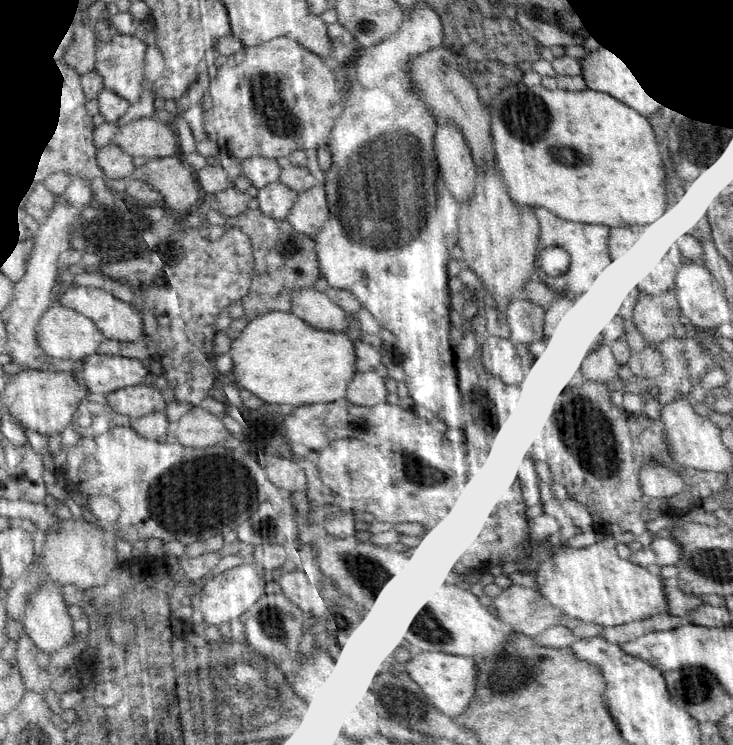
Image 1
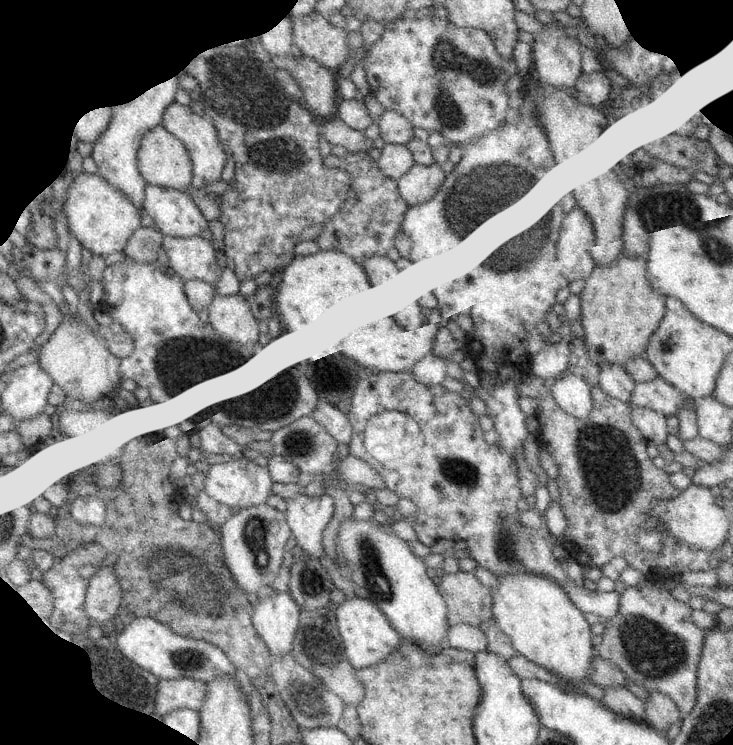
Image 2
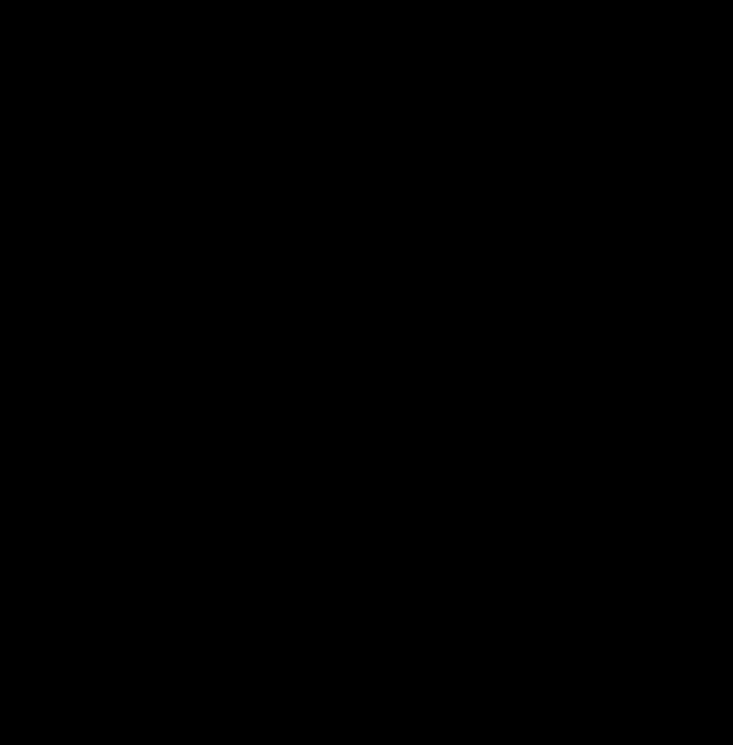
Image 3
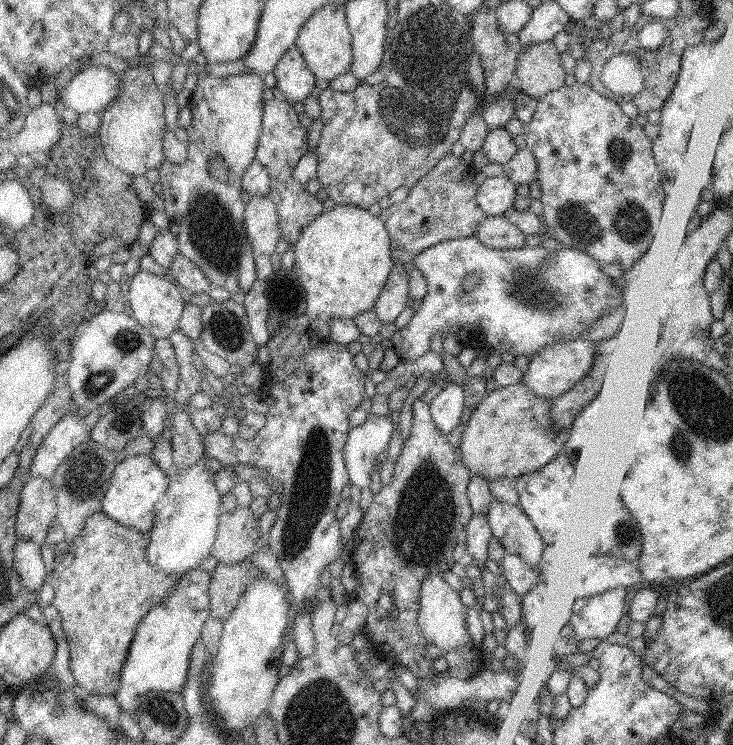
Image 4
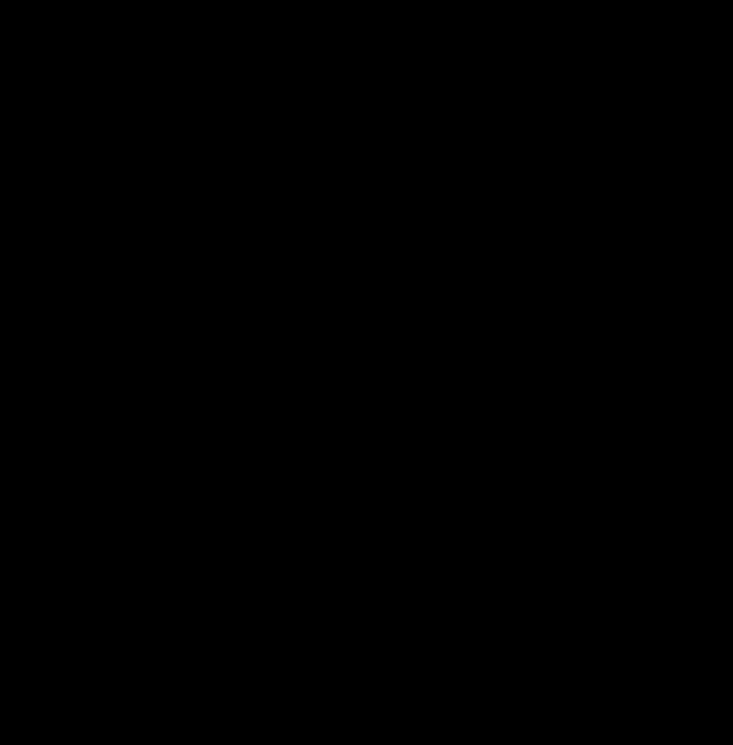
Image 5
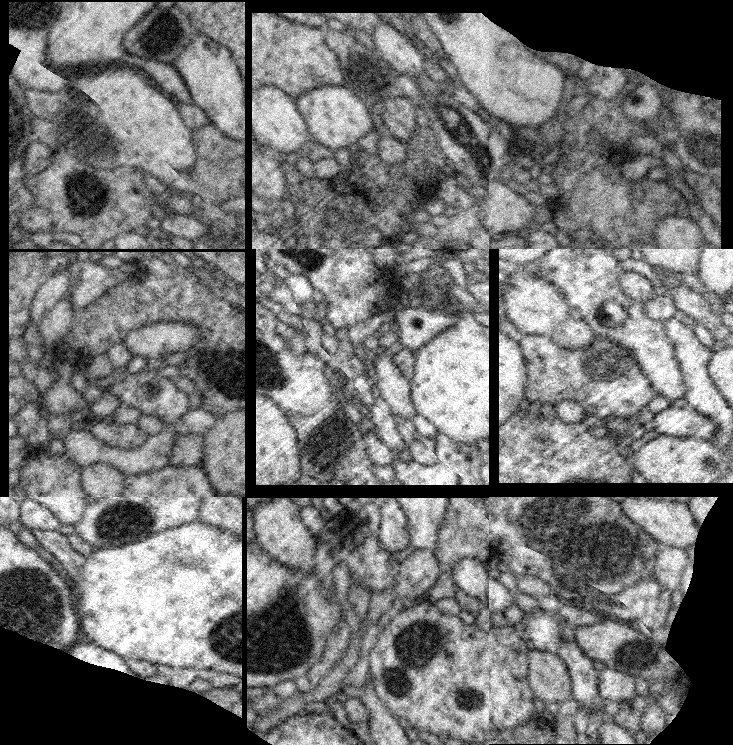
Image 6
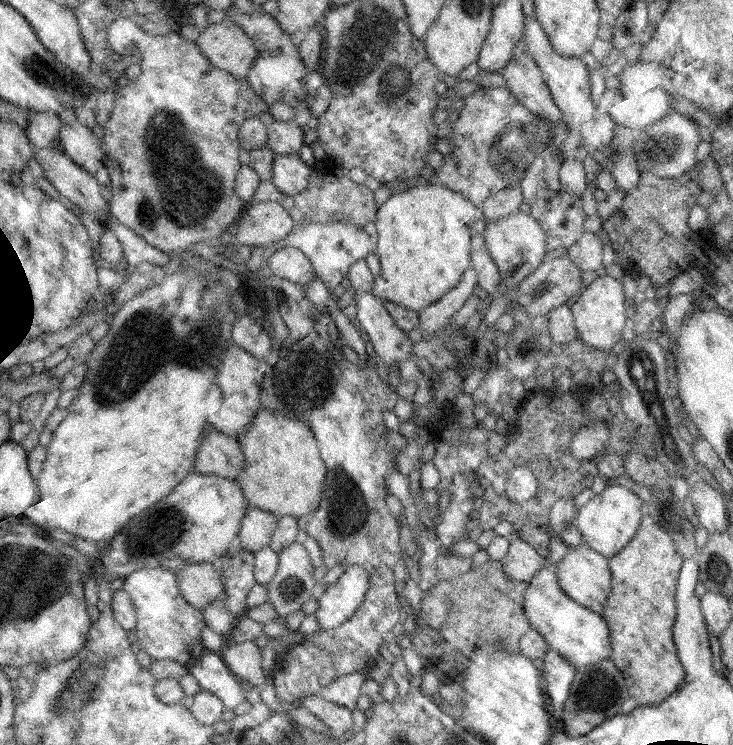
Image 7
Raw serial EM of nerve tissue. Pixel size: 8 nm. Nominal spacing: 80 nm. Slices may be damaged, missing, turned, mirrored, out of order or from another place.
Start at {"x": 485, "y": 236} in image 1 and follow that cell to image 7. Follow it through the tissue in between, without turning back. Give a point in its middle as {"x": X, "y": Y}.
{"x": 283, "y": 475}

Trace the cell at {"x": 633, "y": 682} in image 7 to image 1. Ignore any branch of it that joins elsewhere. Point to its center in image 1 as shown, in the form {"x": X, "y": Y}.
{"x": 539, "y": 706}

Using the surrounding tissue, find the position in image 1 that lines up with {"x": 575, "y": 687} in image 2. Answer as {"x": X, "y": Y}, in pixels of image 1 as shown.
{"x": 675, "y": 630}

